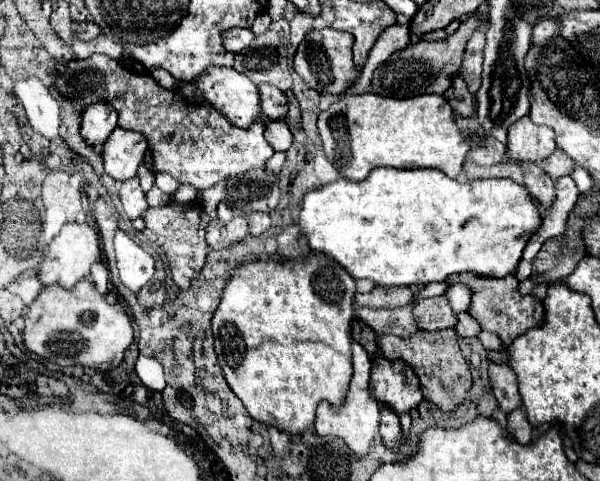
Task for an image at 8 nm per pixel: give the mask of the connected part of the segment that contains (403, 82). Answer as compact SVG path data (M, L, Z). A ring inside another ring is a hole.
M463 20L461 26L459 26L459 32L447 36L445 40L437 40L437 42L421 40L421 42L415 42L415 44L407 46L399 54L393 54L393 56L397 56L397 60L391 58L375 70L373 92L381 94L381 96L393 96L393 98L409 98L409 96L421 96L421 94L445 94L453 84L451 80L461 72L461 62L463 62L463 56L465 56L465 44L467 44L469 36L475 32L475 28L477 26L467 26L467 20Z

